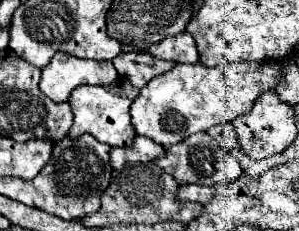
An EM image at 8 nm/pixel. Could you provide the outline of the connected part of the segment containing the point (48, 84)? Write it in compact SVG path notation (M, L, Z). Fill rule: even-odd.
M57 53L51 63L43 69L43 75L41 75L41 81L39 81L39 89L55 103L63 103L69 99L71 91L79 85L107 85L107 83L113 83L117 79L117 69L113 67L111 61L91 61L91 59L79 59L79 57L73 57L69 53Z

